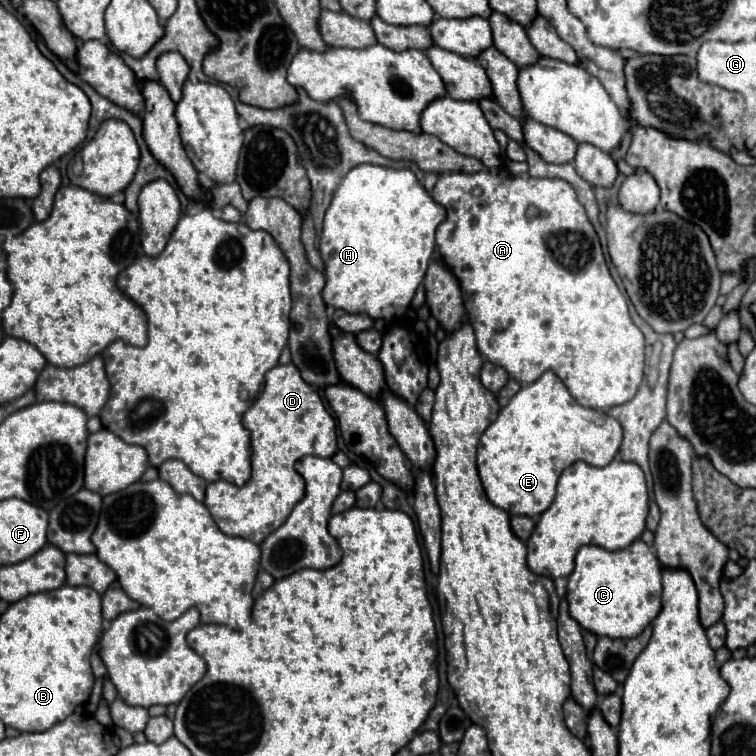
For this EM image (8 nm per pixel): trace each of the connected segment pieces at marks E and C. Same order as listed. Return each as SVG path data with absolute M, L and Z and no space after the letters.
M547 370L539 380L523 386L507 402L507 406L499 410L497 420L483 432L479 448L477 448L477 470L479 470L481 482L483 482L485 494L489 494L487 498L495 506L503 508L509 516L521 514L521 516L529 516L529 518L539 518L553 502L557 480L567 466L571 466L579 460L583 460L591 466L609 464L619 452L621 438L623 438L621 426L615 418L607 416L601 410L579 406L573 400L573 396L569 394L569 390L565 388L565 384L557 378L557 374Z
M635 540L629 548L609 552L583 546L567 582L569 614L581 628L607 638L635 638L661 610L661 564L651 546Z

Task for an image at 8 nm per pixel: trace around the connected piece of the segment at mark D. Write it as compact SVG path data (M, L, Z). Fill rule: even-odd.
M293 364L275 366L265 374L265 386L263 392L257 396L257 400L251 404L251 408L243 414L243 426L251 432L251 478L245 486L235 486L223 480L207 484L205 492L205 506L211 512L215 524L221 532L227 536L239 536L245 540L251 540L255 544L261 544L273 530L277 530L287 516L291 514L293 506L303 498L305 494L305 482L295 470L295 462L307 454L331 458L337 452L337 434L335 434L335 420L327 412L319 392L305 384L301 380L301 374Z

